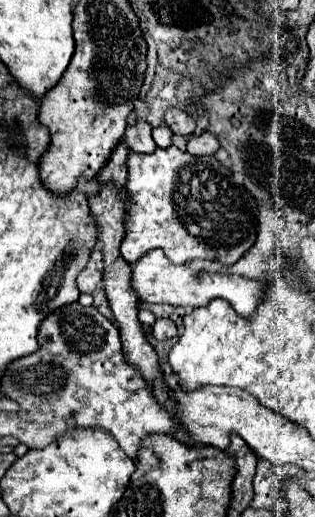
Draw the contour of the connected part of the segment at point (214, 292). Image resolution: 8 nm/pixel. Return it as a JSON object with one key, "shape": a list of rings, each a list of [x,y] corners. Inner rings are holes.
{"shape":[[[152,249],[138,263],[132,265],[132,289],[140,301],[168,303],[172,307],[178,307],[178,305],[202,307],[202,305],[208,305],[212,299],[220,297],[220,299],[226,299],[238,315],[250,317],[256,311],[258,303],[262,303],[262,291],[266,289],[266,283],[252,281],[240,275],[228,275],[228,273],[192,271],[184,265],[170,263],[166,255],[162,255],[162,251]]]}

